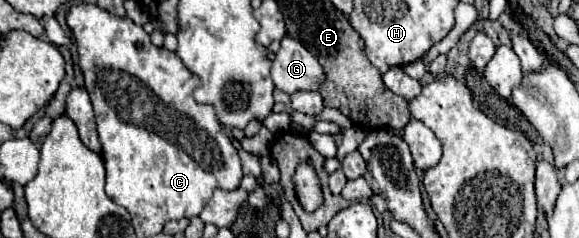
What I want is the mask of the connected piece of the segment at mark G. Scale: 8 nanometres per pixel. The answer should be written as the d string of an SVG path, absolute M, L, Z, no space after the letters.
M285 36L279 52L275 54L271 78L279 90L291 96L299 90L317 92L325 82L325 70L301 42Z

